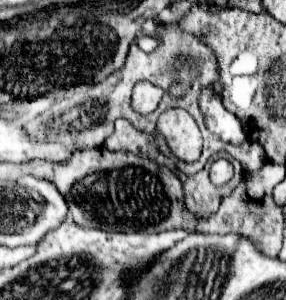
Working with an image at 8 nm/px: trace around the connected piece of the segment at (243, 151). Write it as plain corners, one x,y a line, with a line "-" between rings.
246,141
240,147
232,147
232,157
240,161
244,171
250,173
250,169
252,169
252,173
254,173
254,171
258,171
262,167
262,163
266,159
266,153
264,153
264,149
260,145
256,145
252,141

